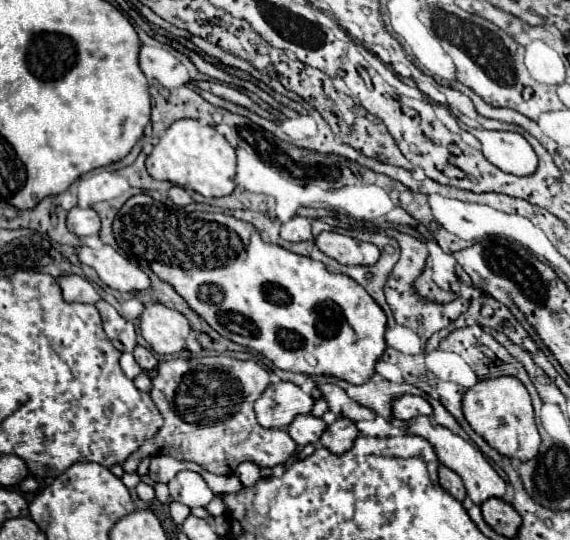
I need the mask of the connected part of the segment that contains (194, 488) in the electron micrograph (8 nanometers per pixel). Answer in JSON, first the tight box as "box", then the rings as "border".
{"box":[169,470,213,508],"border":[[[191,470],[177,472],[177,476],[169,482],[169,490],[173,500],[187,504],[189,508],[207,506],[213,500],[211,488],[197,472],[191,472]]]}

